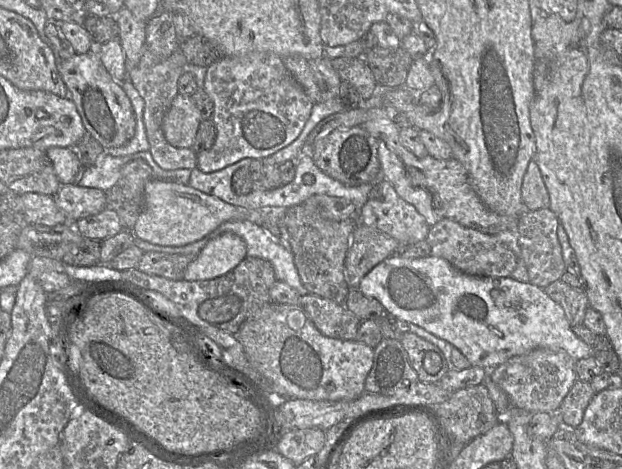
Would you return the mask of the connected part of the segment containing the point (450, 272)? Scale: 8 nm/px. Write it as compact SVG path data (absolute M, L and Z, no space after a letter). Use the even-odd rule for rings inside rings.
M432 255L416 259L389 256L362 278L358 290L367 297L377 299L387 313L394 317L415 324L451 343L472 366L482 367L486 371L537 348L565 351L575 361L592 355L592 347L574 333L561 305L546 294L543 288L530 282L517 281L510 276L467 275L445 259Z

